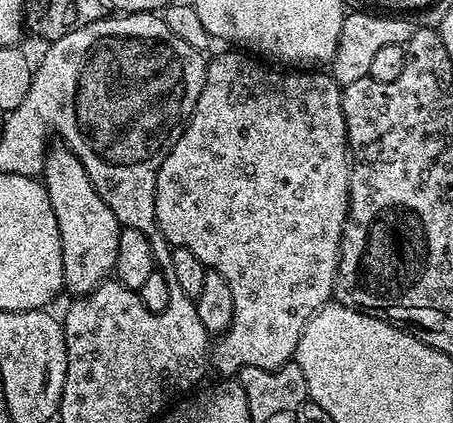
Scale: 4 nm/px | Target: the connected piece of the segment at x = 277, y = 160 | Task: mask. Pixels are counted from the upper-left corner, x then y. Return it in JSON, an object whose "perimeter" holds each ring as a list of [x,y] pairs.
{"perimeter":[[[245,53],[238,54],[226,54],[211,60],[210,67],[206,70],[206,83],[203,84],[198,99],[193,99],[188,121],[182,128],[182,135],[174,141],[169,156],[162,162],[154,185],[157,221],[170,222],[171,228],[179,230],[182,234],[210,234],[211,240],[214,241],[214,258],[220,265],[226,266],[225,273],[228,275],[232,292],[234,315],[230,327],[221,331],[219,338],[222,339],[215,346],[213,343],[212,366],[220,373],[230,376],[237,375],[243,366],[277,370],[279,366],[285,366],[293,359],[294,350],[298,347],[298,337],[302,335],[306,321],[314,315],[314,311],[327,305],[334,293],[334,277],[338,271],[338,247],[342,245],[342,225],[346,222],[346,211],[350,205],[350,162],[339,87],[334,87],[326,78],[317,78],[314,72],[283,72]]]}

